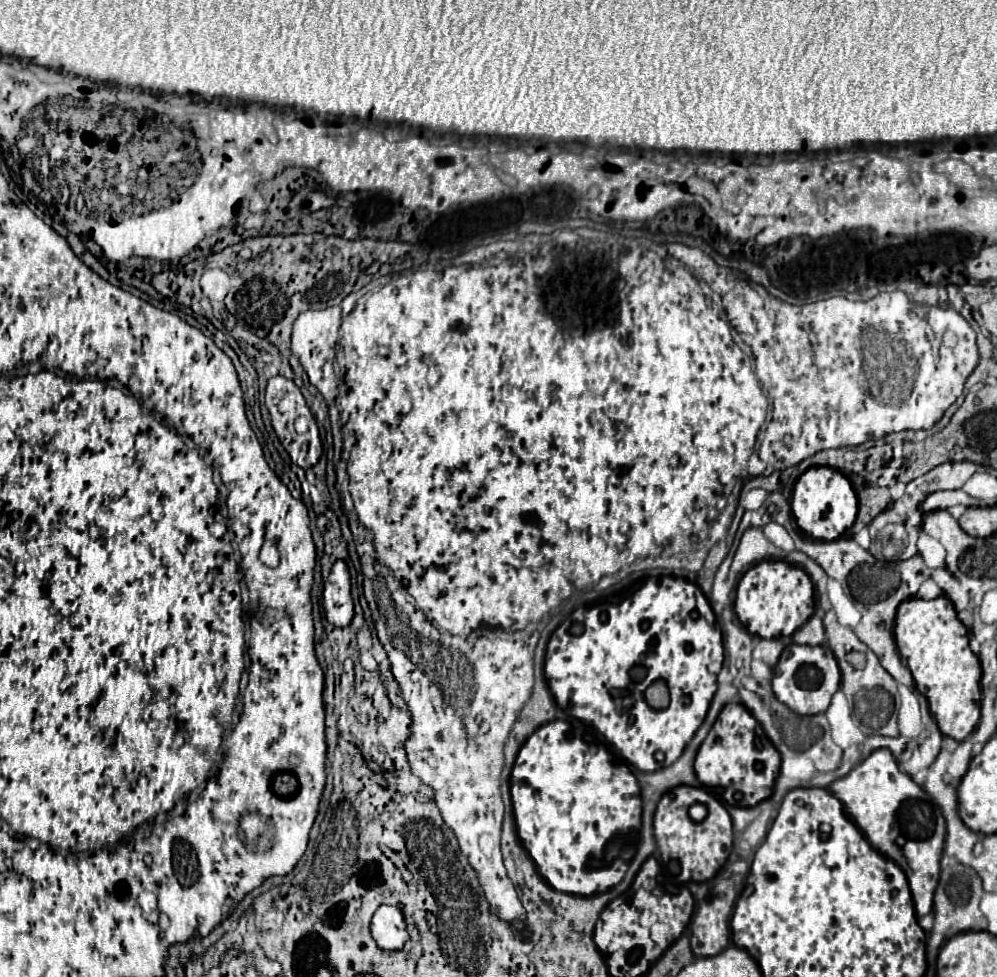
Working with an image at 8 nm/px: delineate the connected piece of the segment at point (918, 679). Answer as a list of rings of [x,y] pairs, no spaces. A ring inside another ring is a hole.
[[[940,595],[932,601],[912,597],[900,603],[894,641],[912,671],[916,691],[928,699],[942,735],[964,741],[980,719],[980,661],[968,647],[968,629],[958,621],[952,601]]]

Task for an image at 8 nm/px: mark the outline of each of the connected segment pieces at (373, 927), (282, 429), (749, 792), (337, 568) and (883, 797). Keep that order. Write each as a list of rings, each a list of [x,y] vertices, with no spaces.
[[[382,905],[374,913],[374,917],[370,921],[370,931],[372,931],[372,937],[378,943],[378,947],[386,949],[386,951],[402,949],[402,945],[408,939],[402,913],[390,905]]]
[[[272,377],[266,387],[266,407],[270,411],[270,421],[278,439],[292,453],[292,447],[298,439],[298,433],[294,431],[296,417],[302,415],[312,419],[302,391],[286,377]]]
[[[728,703],[720,711],[716,723],[700,745],[698,755],[718,755],[718,771],[712,771],[712,777],[706,771],[702,787],[724,805],[754,807],[772,795],[770,787],[774,787],[780,769],[780,753],[766,739],[760,723],[742,703]]]
[[[336,561],[324,585],[324,611],[326,619],[336,627],[346,627],[354,615],[350,597],[350,575],[344,561]]]
[[[876,749],[846,777],[830,783],[828,789],[844,805],[846,815],[858,825],[868,843],[904,871],[916,915],[932,913],[932,895],[940,877],[940,857],[946,837],[946,821],[932,797],[910,775],[900,771],[888,749]]]

